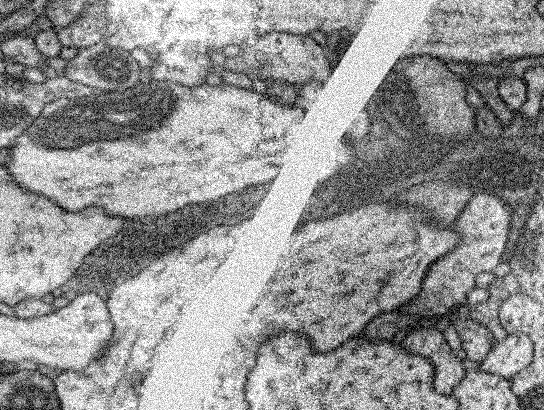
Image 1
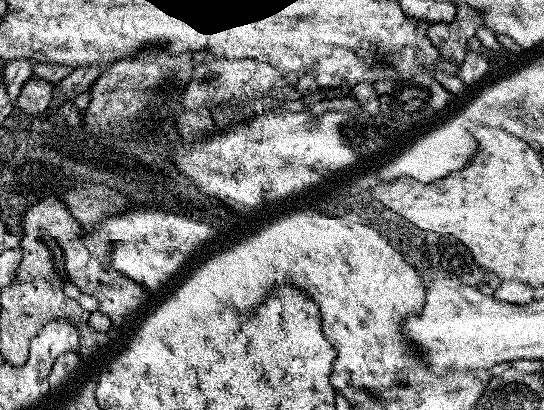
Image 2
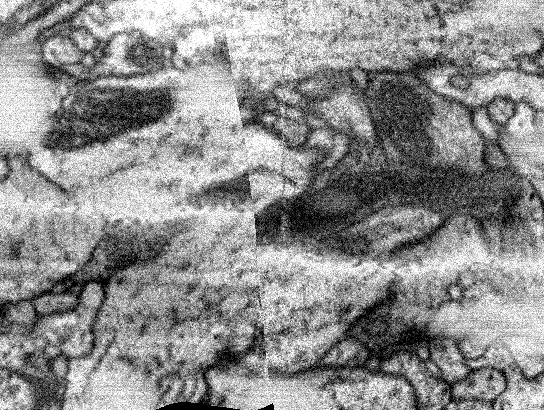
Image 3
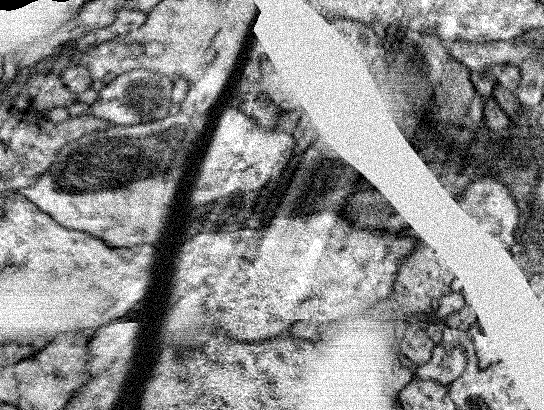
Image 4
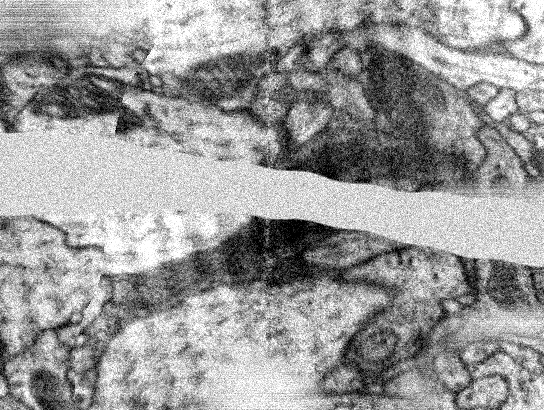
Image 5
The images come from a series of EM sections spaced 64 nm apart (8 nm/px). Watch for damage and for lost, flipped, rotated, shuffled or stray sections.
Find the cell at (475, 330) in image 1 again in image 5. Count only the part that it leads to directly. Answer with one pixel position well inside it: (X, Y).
(449, 370)

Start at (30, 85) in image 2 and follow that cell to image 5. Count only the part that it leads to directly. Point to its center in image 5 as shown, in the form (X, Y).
(483, 92)

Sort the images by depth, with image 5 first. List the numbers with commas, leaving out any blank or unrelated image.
5, 3, 4, 1, 2

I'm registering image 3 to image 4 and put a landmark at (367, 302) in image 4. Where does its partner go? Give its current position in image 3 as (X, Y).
(365, 317)

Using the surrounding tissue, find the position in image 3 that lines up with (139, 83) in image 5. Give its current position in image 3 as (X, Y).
(152, 62)

